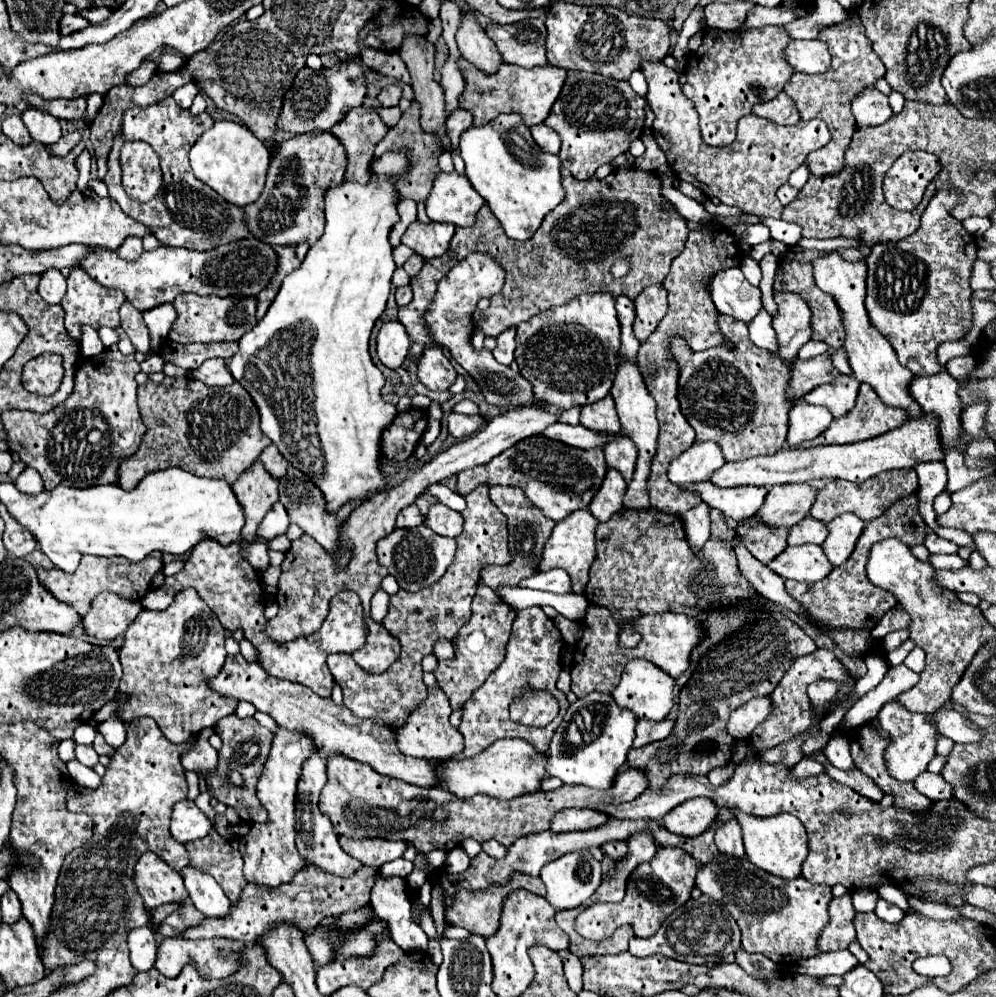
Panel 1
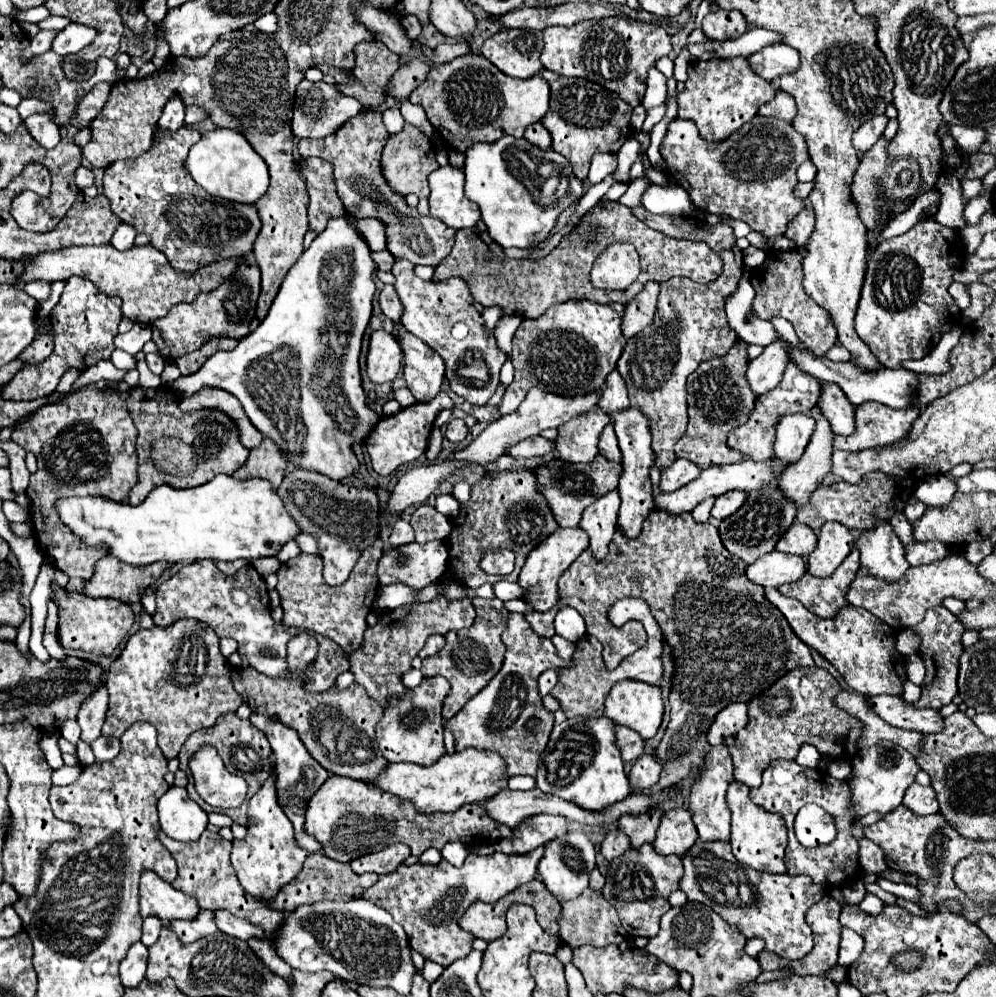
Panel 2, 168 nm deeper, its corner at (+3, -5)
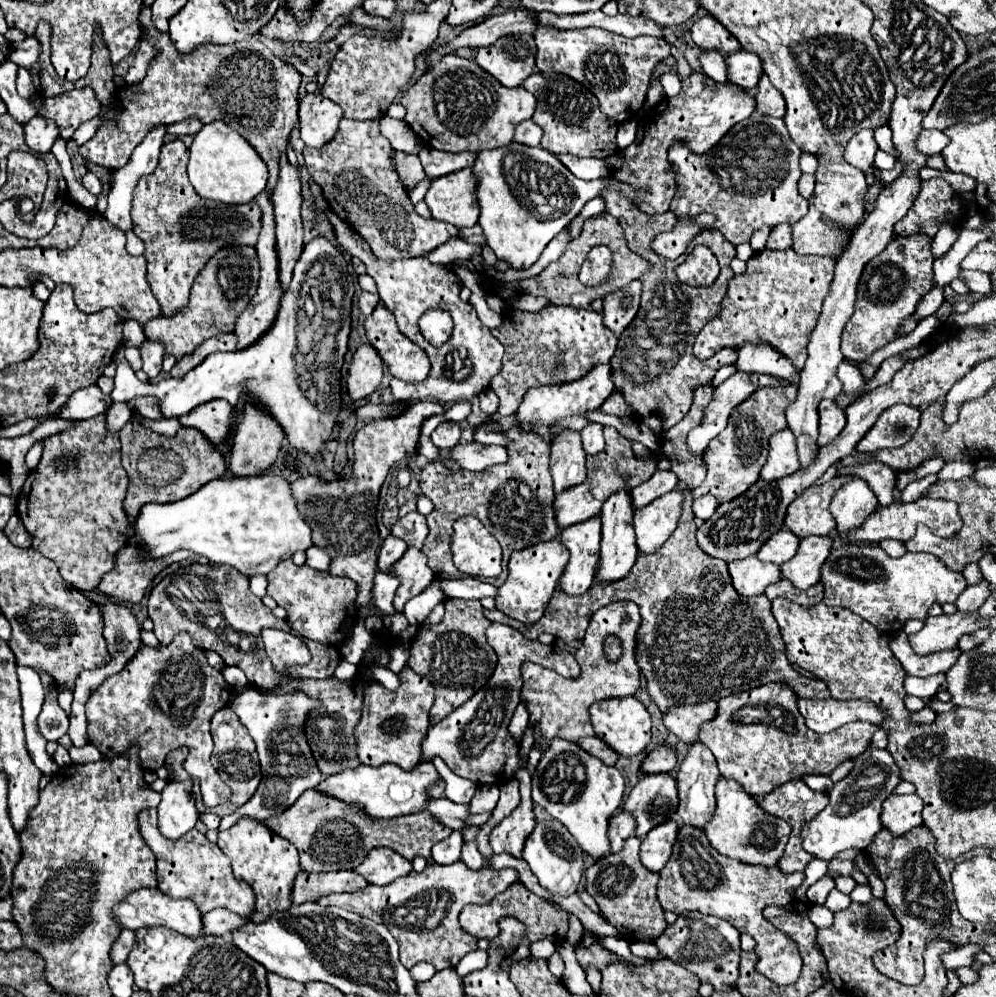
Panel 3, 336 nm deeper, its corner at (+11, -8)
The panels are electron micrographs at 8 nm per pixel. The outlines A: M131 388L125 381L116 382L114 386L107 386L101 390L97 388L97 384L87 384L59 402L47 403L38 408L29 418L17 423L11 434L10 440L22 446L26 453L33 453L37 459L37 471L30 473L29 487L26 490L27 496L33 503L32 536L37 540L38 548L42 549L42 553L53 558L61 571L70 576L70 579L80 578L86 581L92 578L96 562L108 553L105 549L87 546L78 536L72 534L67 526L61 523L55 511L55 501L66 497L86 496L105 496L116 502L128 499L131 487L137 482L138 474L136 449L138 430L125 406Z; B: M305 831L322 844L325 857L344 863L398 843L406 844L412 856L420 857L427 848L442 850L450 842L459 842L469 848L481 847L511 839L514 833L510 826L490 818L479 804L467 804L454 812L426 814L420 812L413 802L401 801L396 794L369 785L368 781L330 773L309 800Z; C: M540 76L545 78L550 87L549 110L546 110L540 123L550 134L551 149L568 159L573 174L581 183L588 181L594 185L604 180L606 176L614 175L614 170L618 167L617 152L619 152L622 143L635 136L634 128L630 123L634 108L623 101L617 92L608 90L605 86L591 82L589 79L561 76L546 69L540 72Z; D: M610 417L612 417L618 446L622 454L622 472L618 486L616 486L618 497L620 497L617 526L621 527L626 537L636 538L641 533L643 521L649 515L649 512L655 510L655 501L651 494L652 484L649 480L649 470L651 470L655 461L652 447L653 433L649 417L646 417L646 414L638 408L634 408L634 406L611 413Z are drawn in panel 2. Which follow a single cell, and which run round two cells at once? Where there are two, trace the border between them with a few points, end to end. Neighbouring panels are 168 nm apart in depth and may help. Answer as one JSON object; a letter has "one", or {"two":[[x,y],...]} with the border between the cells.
{"A":"one","B":"one","C":{"two":[[615,155],[608,152],[596,153],[589,162],[586,180]]},"D":"one"}

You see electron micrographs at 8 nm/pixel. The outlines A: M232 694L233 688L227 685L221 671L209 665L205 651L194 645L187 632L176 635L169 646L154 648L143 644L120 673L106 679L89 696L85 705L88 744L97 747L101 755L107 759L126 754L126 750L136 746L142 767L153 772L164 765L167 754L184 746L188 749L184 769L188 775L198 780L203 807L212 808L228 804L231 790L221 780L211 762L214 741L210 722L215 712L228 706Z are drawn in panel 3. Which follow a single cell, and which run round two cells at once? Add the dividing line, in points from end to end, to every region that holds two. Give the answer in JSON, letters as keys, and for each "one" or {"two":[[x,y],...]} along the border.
{"A":"one"}

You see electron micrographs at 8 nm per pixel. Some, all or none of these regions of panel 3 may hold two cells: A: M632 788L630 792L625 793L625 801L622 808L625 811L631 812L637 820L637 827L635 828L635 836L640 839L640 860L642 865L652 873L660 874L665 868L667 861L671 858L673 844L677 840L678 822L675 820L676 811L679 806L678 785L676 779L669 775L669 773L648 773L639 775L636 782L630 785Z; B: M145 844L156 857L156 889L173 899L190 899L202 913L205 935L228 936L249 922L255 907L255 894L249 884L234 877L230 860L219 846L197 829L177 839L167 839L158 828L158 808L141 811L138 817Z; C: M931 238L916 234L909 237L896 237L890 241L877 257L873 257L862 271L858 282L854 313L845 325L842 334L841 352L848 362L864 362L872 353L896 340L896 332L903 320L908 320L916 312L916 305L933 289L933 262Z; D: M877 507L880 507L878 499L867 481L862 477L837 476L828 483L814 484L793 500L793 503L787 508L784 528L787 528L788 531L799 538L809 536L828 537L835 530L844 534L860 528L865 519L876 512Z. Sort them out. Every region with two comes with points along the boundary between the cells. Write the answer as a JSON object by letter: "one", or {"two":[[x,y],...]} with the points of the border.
{"A":{"two":[[674,819],[668,819],[657,824],[640,840]]},"B":{"two":[[202,914],[212,908],[221,907],[248,918]]},"C":"one","D":{"two":[[850,476],[832,495],[828,504],[828,511],[835,521],[836,529]]}}

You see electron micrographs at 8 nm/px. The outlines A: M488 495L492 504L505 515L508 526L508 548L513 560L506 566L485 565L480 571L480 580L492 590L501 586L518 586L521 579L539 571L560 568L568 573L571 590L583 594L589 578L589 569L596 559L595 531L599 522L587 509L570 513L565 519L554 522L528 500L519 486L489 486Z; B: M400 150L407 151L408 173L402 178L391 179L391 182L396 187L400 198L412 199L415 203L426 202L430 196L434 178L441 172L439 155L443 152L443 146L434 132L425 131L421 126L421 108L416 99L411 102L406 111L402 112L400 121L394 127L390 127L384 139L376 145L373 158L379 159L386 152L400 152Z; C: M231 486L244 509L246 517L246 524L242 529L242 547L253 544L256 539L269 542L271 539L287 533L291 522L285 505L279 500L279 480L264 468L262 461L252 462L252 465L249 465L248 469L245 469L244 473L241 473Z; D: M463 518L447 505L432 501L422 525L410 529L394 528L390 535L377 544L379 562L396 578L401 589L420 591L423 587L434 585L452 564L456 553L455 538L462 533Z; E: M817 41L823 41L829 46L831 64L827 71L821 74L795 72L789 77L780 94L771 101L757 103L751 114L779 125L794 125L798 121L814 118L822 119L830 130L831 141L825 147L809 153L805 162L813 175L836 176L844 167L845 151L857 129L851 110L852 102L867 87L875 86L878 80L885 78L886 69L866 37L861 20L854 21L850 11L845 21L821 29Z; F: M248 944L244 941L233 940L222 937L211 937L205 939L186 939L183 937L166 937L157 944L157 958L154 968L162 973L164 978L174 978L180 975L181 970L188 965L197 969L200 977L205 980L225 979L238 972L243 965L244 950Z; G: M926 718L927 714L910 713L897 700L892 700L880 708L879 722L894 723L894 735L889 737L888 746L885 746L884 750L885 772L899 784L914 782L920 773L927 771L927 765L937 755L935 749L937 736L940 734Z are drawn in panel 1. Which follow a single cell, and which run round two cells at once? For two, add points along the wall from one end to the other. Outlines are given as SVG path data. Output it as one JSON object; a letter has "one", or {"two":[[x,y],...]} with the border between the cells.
{"A":{"two":[[556,522],[543,545],[539,561],[536,565],[538,570]]},"B":"one","C":{"two":[[279,500],[264,514],[257,525],[254,535],[256,538]]},"D":{"two":[[422,524],[425,524],[433,532],[454,538]]},"E":{"two":[[783,90],[793,101],[801,119]]},"F":"one","G":"one"}

